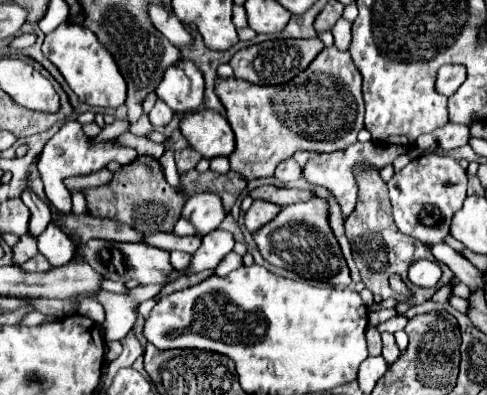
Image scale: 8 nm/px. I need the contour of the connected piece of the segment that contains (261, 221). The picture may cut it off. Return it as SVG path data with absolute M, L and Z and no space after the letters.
M254 200L254 204L250 206L250 210L244 216L244 224L250 232L256 232L260 226L264 226L266 222L270 222L272 218L278 216L282 208L272 204L272 202L264 202L264 200Z

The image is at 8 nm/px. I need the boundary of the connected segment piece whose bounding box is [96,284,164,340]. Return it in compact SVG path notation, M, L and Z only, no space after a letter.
M164 284L138 286L130 290L128 294L112 294L112 292L102 290L96 296L96 300L104 304L104 310L106 310L106 320L100 326L104 340L122 340L134 326L138 304L148 298L154 298L162 286Z

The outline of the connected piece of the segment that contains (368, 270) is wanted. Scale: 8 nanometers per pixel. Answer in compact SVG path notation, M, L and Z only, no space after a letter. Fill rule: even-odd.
M376 170L370 172L358 172L358 186L360 186L360 194L358 194L358 204L356 210L352 212L352 216L346 220L346 236L348 242L352 246L352 254L354 254L354 262L360 270L360 278L366 284L366 288L372 294L380 294L382 298L396 298L398 302L410 302L410 304L422 304L426 300L430 300L434 296L434 288L430 290L420 290L418 286L410 284L406 278L406 270L410 266L412 260L416 258L428 258L434 260L428 246L420 244L418 240L412 240L412 236L404 236L394 220L392 220L392 204L388 198L388 188L382 182L380 174ZM398 274L402 278L402 282L406 284L406 288L410 290L410 296L402 296L398 292L394 292L390 288L390 276Z

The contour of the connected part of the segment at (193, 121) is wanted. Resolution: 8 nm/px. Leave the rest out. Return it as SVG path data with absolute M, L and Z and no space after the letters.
M196 110L180 118L180 132L188 144L204 158L230 156L234 150L234 132L228 120L216 110Z

